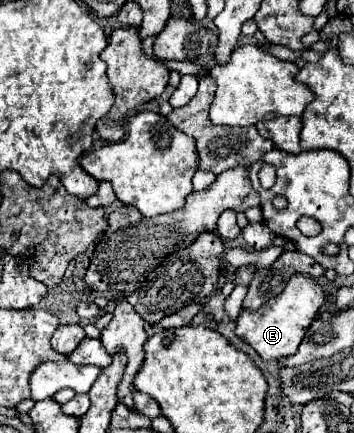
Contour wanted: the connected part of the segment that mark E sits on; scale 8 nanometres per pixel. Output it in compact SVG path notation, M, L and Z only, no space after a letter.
M294 275L278 297L266 301L258 311L242 309L236 319L236 335L248 343L264 361L282 359L296 353L300 341L304 339L312 319L324 303L322 287L310 275Z

